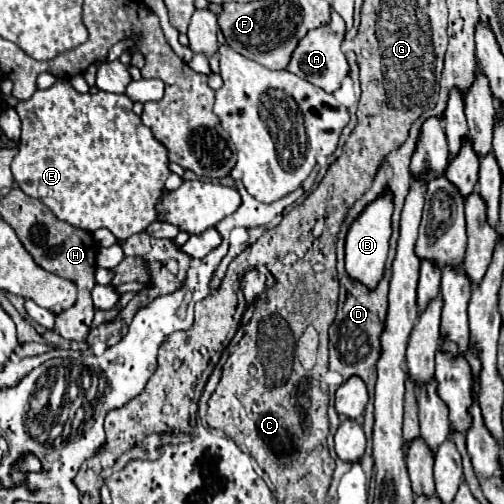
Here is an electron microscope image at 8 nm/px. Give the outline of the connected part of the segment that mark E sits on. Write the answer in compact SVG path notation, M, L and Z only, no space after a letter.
M62 79L62 81L56 81L50 89L36 91L28 101L20 101L16 105L16 111L18 111L20 119L22 119L22 139L20 139L20 153L12 161L12 175L14 175L14 181L18 183L18 187L26 195L40 199L46 207L52 209L52 213L58 219L62 219L62 221L66 221L66 223L70 223L74 227L80 227L84 231L96 231L100 227L106 227L106 229L110 229L120 239L128 239L134 233L144 231L152 221L156 221L156 209L154 209L154 205L156 205L156 199L160 197L160 193L164 191L164 181L170 175L168 157L166 157L166 149L152 137L152 131L146 125L142 125L142 121L140 121L138 115L134 115L132 101L126 95L106 93L106 91L98 91L94 95L92 93L82 95L82 93L74 91L72 85L66 79Z

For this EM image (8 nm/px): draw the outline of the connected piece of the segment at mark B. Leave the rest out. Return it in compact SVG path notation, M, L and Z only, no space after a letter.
M384 189L384 193L368 203L364 211L356 217L356 221L350 225L346 233L346 273L350 279L362 283L368 291L376 289L380 279L384 277L384 267L386 267L386 257L388 257L388 247L390 247L390 237L392 237L392 191Z

